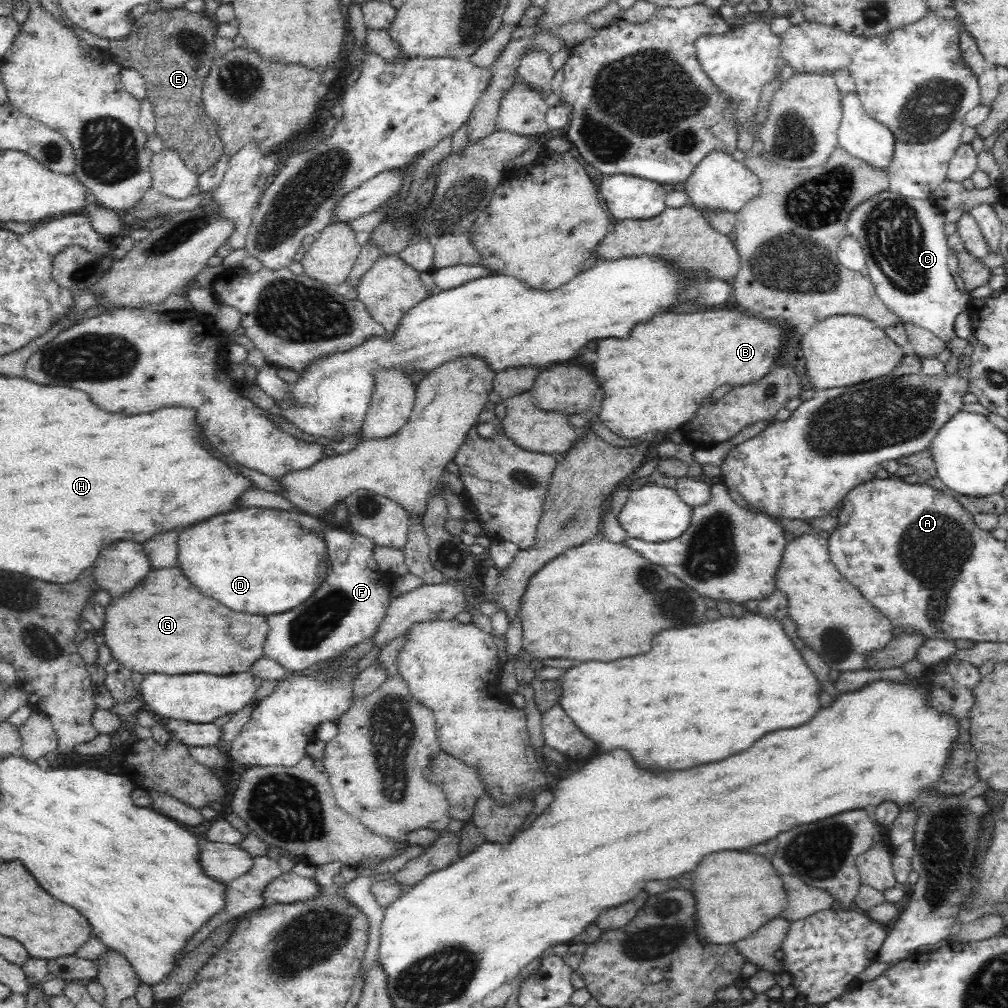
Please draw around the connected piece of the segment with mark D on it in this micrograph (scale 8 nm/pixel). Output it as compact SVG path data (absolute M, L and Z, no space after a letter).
M238 508L182 530L178 567L206 596L241 612L267 618L314 596L328 575L324 519L294 510Z

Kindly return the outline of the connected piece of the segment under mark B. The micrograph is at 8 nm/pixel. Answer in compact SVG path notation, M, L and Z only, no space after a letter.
M721 307L718 309L702 309L702 314L688 313L688 311L684 313L658 312L658 314L652 316L651 320L639 324L640 328L634 328L630 332L632 336L628 336L628 338L601 339L597 344L597 356L592 366L592 374L595 376L599 388L604 391L604 400L600 404L597 418L602 425L609 428L614 434L628 440L640 439L646 434L656 435L658 432L675 431L682 424L688 422L696 414L703 402L709 400L712 392L723 384L728 384L734 389L740 385L752 384L752 381L759 381L764 374L771 371L772 364L776 362L776 358L778 358L776 352L780 352L780 346L784 346L784 328L788 326L786 322L782 322L782 324L776 322L776 319L774 319L774 322L770 322L770 319L758 320L758 318L750 318L750 316L746 316L742 312L736 312L736 310L728 312L728 310Z

